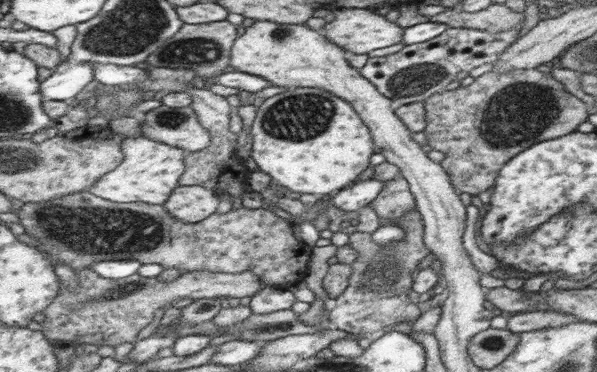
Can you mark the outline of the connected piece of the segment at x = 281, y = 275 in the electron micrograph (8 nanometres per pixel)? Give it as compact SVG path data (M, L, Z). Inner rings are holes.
M90 190L53 201L25 203L17 212L26 234L37 238L42 246L47 246L47 252L55 256L55 266L59 261L63 261L77 272L101 261L139 260L143 265L161 264L167 270L177 268L181 273L209 270L237 274L251 271L260 276L267 287L299 286L299 282L303 282L303 278L307 276L307 264L313 252L312 247L307 246L307 242L299 242L299 234L295 234L295 224L287 222L287 218L275 216L263 207L255 210L235 208L226 214L213 214L195 224L181 224L178 219L167 218L167 214L171 215L171 212L165 205L109 202Z

